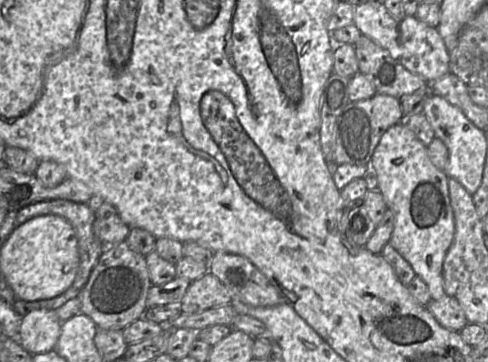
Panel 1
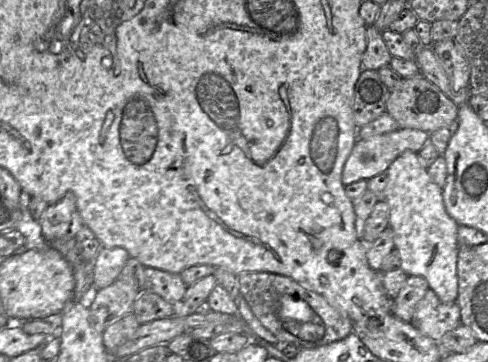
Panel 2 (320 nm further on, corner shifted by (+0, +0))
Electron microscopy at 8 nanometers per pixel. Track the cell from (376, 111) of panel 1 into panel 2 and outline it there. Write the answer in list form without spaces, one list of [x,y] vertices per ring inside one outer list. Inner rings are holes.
[[[400,128],[394,132],[376,135],[366,139],[357,139],[351,154],[344,164],[342,183],[344,186],[347,186],[359,180],[369,180],[380,173],[386,172],[392,162],[403,152],[411,150],[418,153],[429,141],[430,133],[410,128]]]

